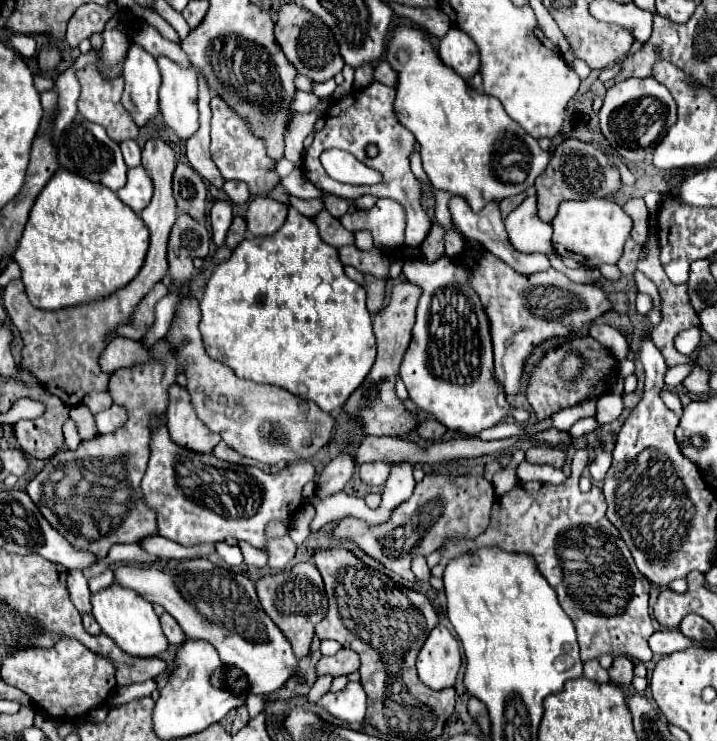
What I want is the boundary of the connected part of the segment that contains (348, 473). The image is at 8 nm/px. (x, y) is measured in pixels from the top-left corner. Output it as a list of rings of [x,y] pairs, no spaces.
[[[343,450],[335,460],[331,460],[321,478],[319,478],[319,490],[317,490],[317,496],[329,496],[329,494],[335,494],[339,490],[343,490],[343,486],[349,482],[349,478],[353,476],[353,470],[355,470],[355,456],[349,452],[349,450]]]

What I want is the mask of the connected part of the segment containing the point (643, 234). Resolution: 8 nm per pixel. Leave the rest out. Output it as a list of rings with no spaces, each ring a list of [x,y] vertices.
[[[633,198],[629,200],[623,210],[631,216],[633,220],[633,230],[631,230],[631,238],[637,244],[645,244],[647,242],[647,234],[649,234],[649,210],[643,202],[643,198]]]

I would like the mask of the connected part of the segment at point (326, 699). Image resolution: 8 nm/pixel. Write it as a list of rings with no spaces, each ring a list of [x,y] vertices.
[[[349,682],[343,690],[335,694],[325,694],[319,702],[319,708],[327,710],[341,722],[363,722],[365,718],[365,692],[359,682]]]

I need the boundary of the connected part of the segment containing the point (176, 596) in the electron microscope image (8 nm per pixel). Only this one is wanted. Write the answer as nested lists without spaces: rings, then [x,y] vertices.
[[[207,558],[175,562],[175,566],[167,564],[165,568],[159,568],[159,566],[141,566],[139,568],[139,566],[123,564],[123,566],[115,566],[113,574],[115,574],[115,582],[119,586],[135,590],[137,594],[145,596],[145,600],[149,600],[153,604],[161,604],[179,622],[179,626],[187,638],[201,638],[201,640],[211,642],[217,648],[223,664],[233,664],[247,674],[247,678],[251,682],[251,692],[255,692],[255,694],[275,692],[295,674],[297,660],[293,656],[291,644],[281,634],[281,630],[273,624],[273,620],[265,614],[265,610],[261,608],[259,598],[255,594],[255,586],[245,574],[235,574],[227,568],[215,566]]]

